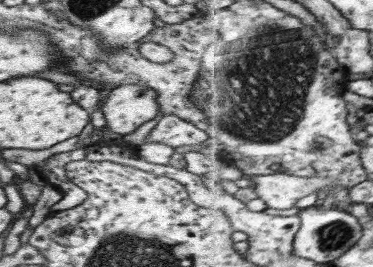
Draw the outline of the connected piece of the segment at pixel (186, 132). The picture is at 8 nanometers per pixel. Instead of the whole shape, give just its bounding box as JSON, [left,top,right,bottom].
[143,114,208,152]

